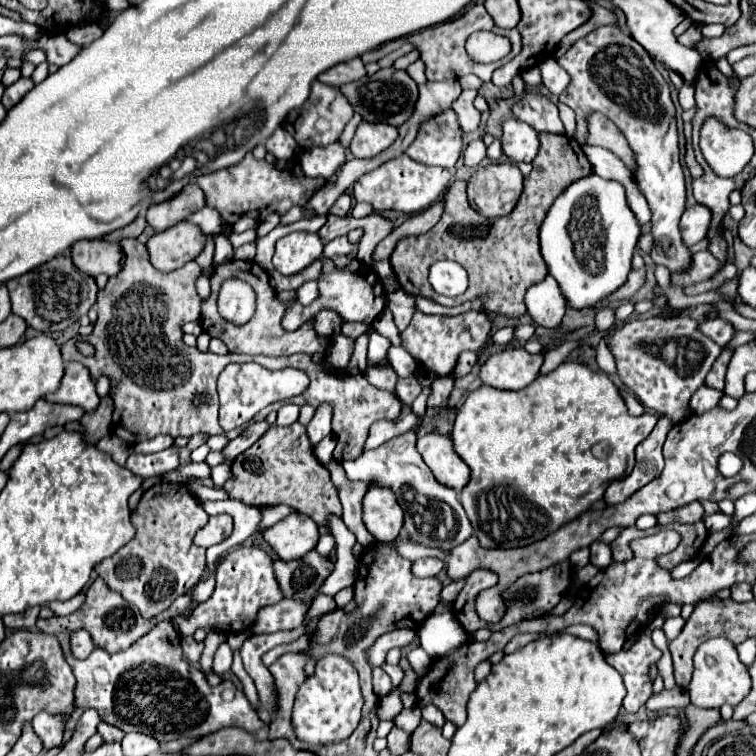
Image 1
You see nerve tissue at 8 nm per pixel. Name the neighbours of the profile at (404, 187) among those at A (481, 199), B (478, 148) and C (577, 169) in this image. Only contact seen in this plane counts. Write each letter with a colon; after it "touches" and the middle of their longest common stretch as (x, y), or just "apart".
A: apart
B: apart
C: touches (448, 186)

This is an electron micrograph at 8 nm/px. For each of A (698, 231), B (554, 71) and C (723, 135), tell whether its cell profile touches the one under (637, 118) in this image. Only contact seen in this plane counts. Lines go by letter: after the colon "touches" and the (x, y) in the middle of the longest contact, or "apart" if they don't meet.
A: touches (680, 230)
B: touches (566, 73)
C: apart

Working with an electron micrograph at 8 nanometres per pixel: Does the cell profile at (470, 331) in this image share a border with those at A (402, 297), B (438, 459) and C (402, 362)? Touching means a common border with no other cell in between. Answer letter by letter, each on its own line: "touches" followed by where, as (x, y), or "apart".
A: touches (410, 322)
B: apart
C: touches (411, 357)

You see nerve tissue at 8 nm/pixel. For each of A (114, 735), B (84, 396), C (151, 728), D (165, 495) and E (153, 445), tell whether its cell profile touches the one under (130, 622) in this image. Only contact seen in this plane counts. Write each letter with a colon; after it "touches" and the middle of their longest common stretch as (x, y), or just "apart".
A: apart
B: apart
C: touches (127, 647)
D: touches (125, 599)
E: apart

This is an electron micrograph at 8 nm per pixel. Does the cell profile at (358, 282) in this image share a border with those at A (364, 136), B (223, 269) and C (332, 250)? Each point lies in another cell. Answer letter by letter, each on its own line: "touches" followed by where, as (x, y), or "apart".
A: apart
B: touches (297, 327)
C: touches (335, 263)

